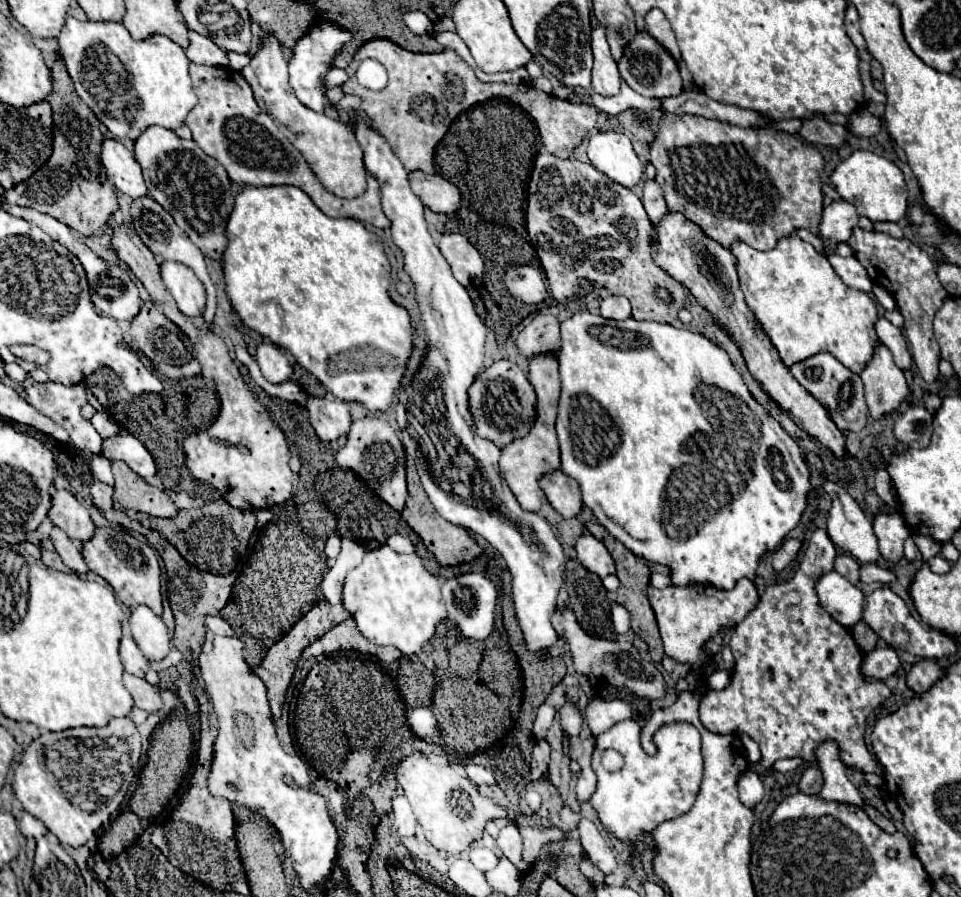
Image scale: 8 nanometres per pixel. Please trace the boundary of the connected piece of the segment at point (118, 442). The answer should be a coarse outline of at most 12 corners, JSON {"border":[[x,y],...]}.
{"border":[[133,435],[103,441],[103,457],[127,463],[139,477],[157,475],[151,453]]}

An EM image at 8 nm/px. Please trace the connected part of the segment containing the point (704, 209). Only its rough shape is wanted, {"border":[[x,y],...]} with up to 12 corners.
{"border":[[663,113],[669,211],[727,249],[819,235],[815,145]]}

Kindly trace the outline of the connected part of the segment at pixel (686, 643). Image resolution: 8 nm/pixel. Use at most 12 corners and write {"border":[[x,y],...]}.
{"border":[[755,585],[649,587],[665,655],[713,671],[703,653],[755,605]]}

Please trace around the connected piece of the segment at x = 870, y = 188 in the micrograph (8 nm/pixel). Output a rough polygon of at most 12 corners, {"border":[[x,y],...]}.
{"border":[[855,151],[831,173],[837,193],[871,221],[907,211],[903,171]]}

